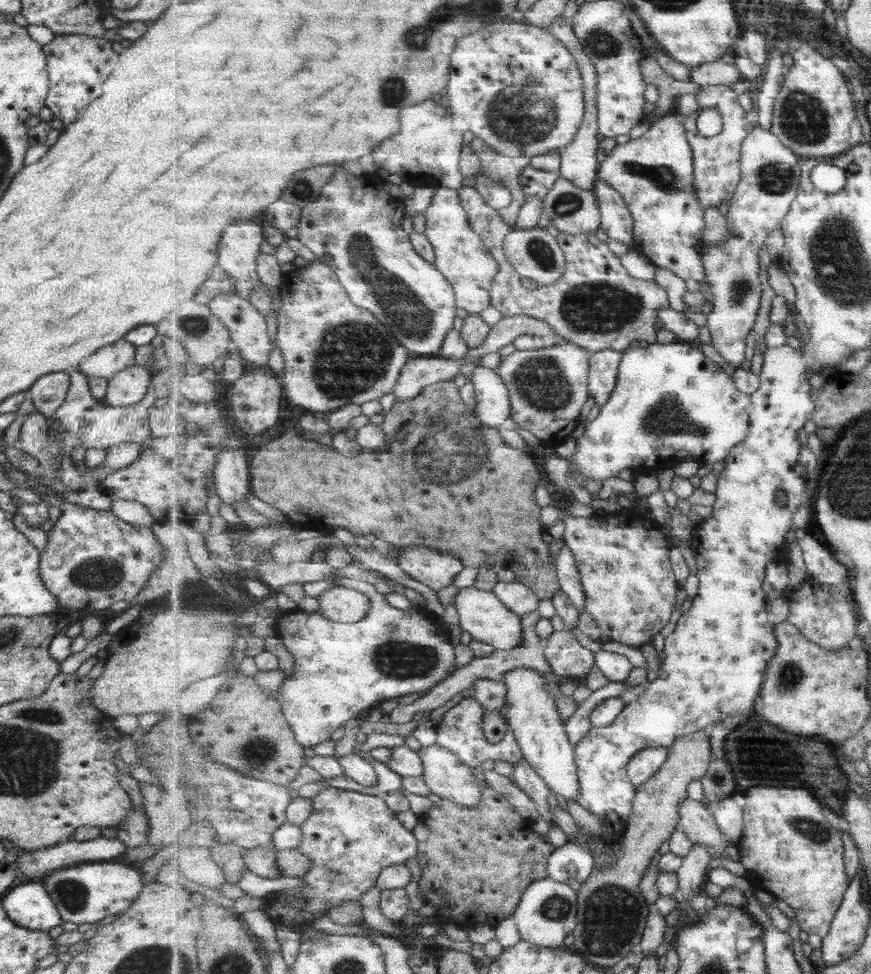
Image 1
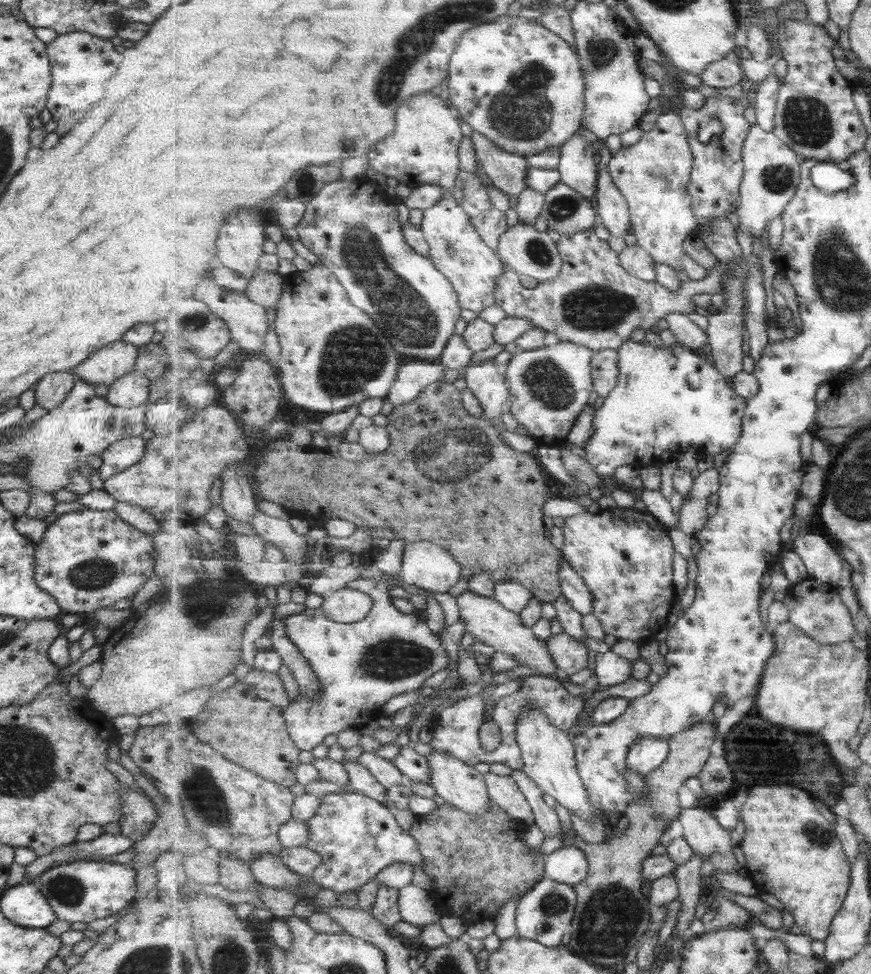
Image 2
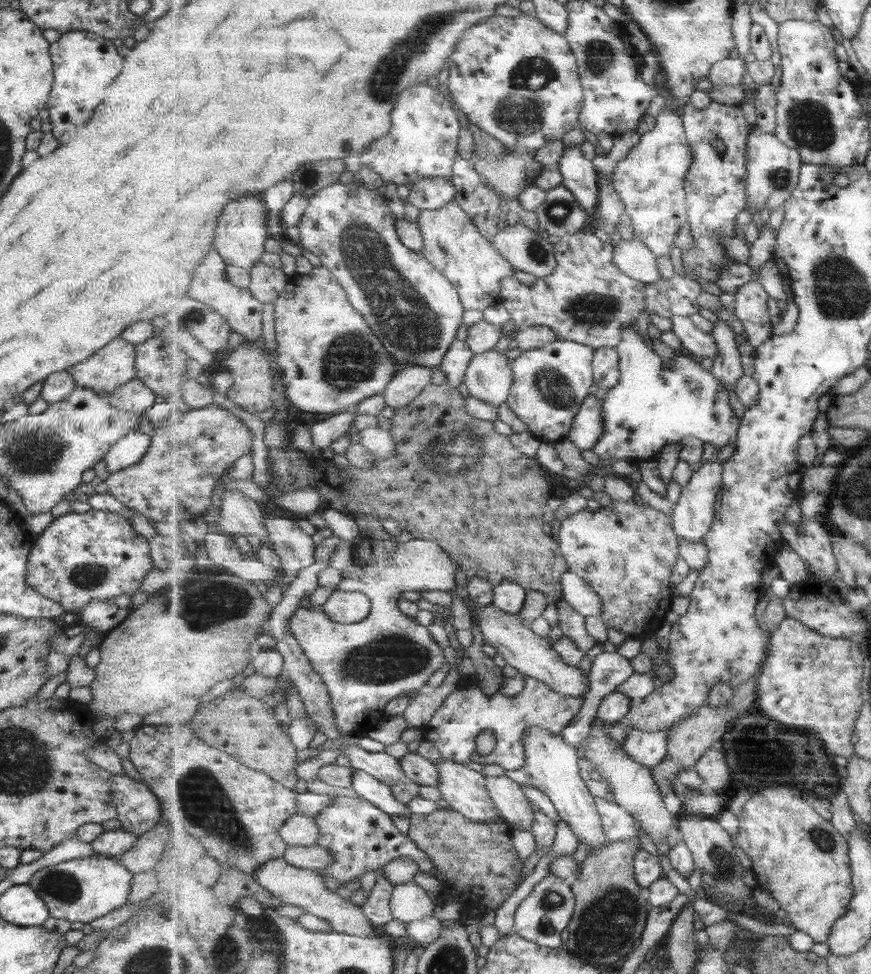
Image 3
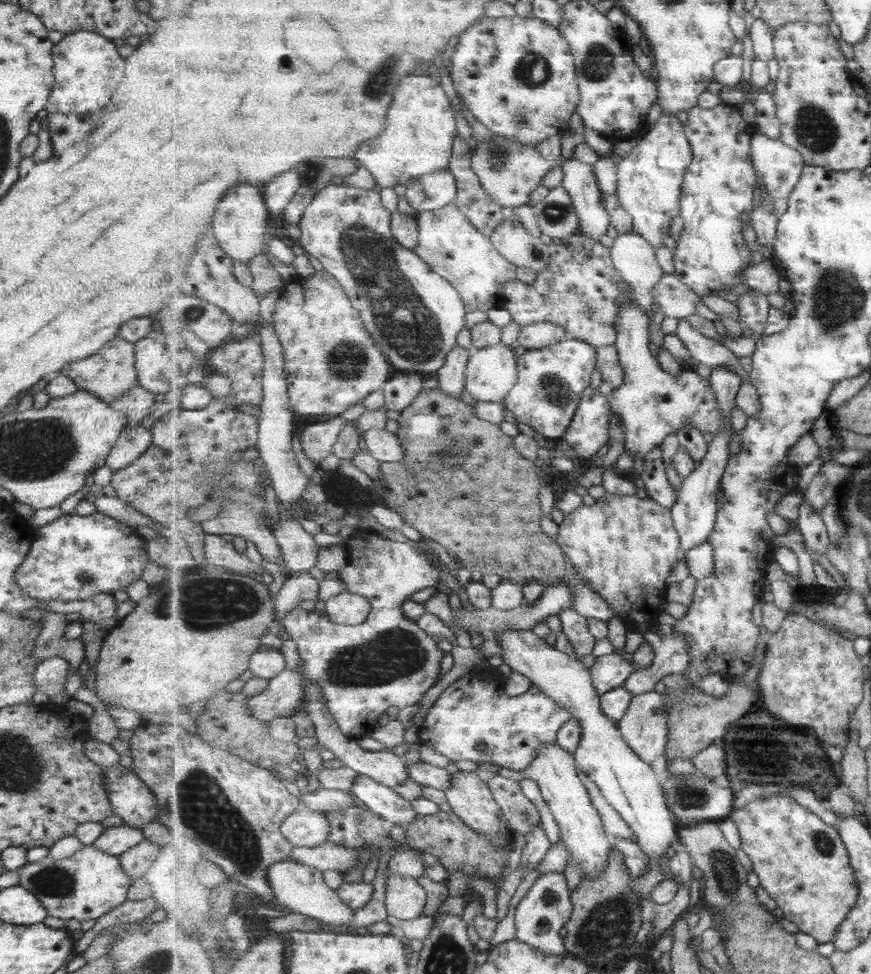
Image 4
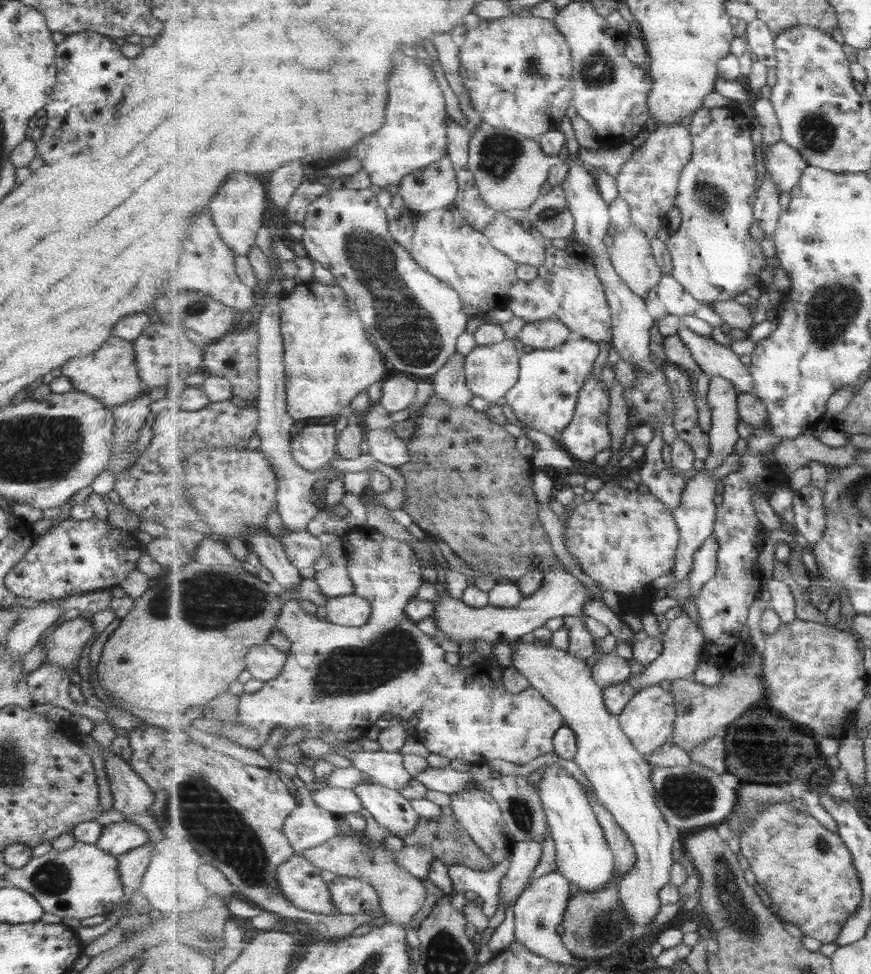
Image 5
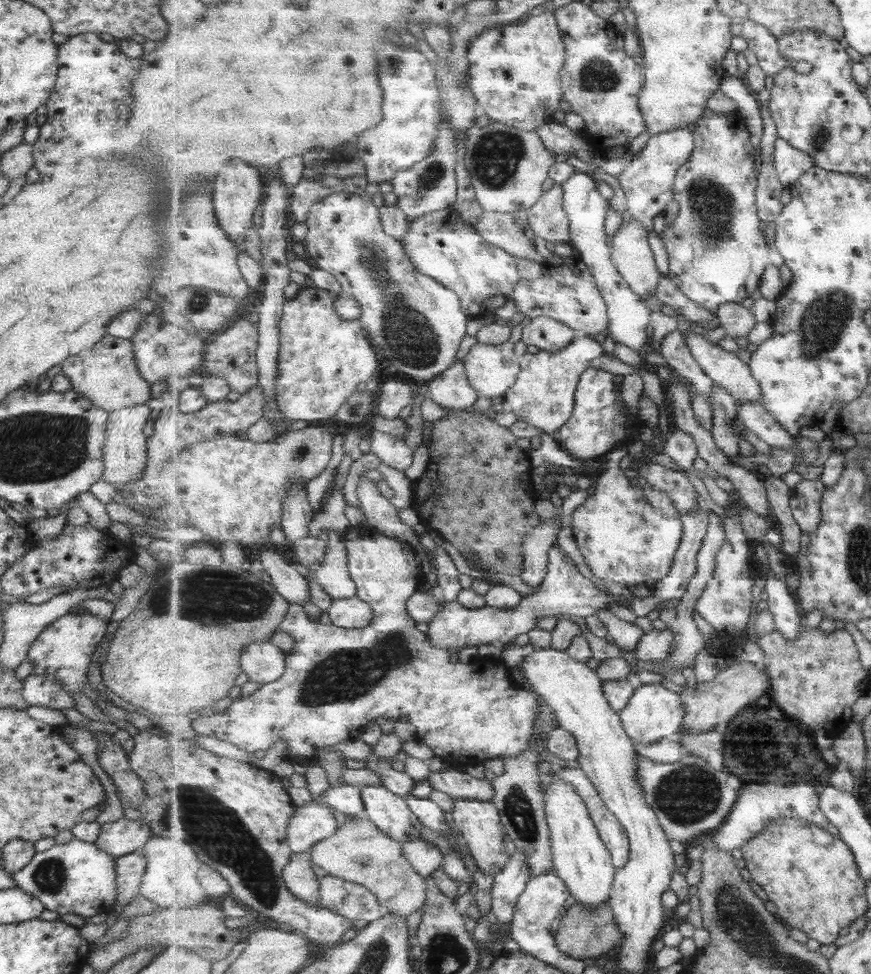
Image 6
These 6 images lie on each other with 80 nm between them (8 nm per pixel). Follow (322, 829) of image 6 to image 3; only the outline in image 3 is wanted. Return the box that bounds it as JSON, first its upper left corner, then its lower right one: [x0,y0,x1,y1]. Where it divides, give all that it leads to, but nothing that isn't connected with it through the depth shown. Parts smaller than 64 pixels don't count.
[280,813,321,847]

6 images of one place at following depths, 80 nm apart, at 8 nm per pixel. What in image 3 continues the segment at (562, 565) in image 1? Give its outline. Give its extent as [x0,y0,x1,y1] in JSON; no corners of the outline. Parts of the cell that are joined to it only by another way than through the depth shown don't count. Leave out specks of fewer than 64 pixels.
[562,570,603,616]

